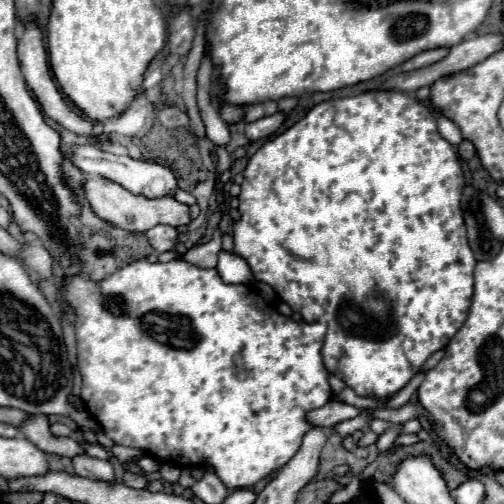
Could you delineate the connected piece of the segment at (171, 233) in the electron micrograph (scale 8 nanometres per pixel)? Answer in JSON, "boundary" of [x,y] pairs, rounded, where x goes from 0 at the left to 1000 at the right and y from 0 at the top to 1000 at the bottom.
{"boundary":[[[313,444],[313,448],[298,452],[298,456],[290,460],[290,468],[294,468],[298,488],[302,488],[310,500],[329,500],[329,496],[337,496],[337,492],[349,484],[349,476],[353,476],[349,452],[345,452],[345,448],[329,448],[329,444]]]}

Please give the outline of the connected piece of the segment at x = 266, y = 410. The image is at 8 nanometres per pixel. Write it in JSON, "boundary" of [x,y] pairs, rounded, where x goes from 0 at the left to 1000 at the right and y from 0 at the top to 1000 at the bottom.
{"boundary":[[[274,516],[230,536],[222,548],[198,560],[187,560],[163,544],[135,548],[127,556],[123,587],[127,587],[127,599],[139,603],[151,627],[147,655],[151,655],[151,683],[155,683],[155,734],[163,746],[159,790],[171,813],[202,845],[206,861],[222,869],[230,881],[278,889],[294,905],[329,921],[345,921],[357,929],[369,929],[369,925],[421,929],[452,972],[500,968],[508,956],[556,933],[587,901],[587,889],[595,889],[595,873],[603,857],[619,849],[603,833],[603,821],[611,813],[643,806],[659,786],[655,762],[651,762],[651,734],[635,702],[647,647],[635,639],[623,639],[623,643],[583,639],[579,631],[552,623],[544,611],[532,611],[532,607],[520,607],[516,599],[496,595],[492,583],[496,583],[496,571],[488,563],[448,563],[440,560],[429,532],[393,532],[369,516],[341,516],[329,524],[321,520],[298,524],[290,516]]]}

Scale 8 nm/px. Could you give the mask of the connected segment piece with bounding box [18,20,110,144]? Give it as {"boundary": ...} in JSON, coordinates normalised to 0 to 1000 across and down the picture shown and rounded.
{"boundary":[[[56,40],[56,44],[52,44],[44,79],[36,83],[36,119],[40,119],[44,147],[48,147],[48,155],[52,155],[52,167],[56,167],[56,175],[63,179],[63,187],[71,190],[71,198],[75,198],[75,206],[79,206],[87,230],[95,230],[99,238],[123,246],[131,258],[139,258],[139,262],[147,262],[147,266],[171,274],[171,278],[194,278],[198,286],[214,286],[214,282],[218,282],[214,266],[206,266],[206,262],[202,262],[202,266],[190,266],[190,262],[187,262],[187,250],[190,250],[190,246],[187,246],[183,238],[163,234],[159,226],[151,226],[151,222],[131,206],[131,198],[123,194],[123,187],[115,183],[115,171],[111,171],[111,163],[107,163],[107,155],[103,155],[103,143],[99,143],[99,131],[95,131],[95,115],[91,115],[91,99],[87,99],[83,63],[79,63],[79,56],[75,56],[75,48],[71,48],[67,40]]]}

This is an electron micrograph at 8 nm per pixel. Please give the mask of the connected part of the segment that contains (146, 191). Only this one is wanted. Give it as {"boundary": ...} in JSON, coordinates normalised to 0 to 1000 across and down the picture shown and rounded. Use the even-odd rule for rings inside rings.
{"boundary":[[[175,282],[147,286],[143,321],[147,321],[147,329],[155,329],[171,345],[198,345],[198,349],[246,369],[250,377],[258,377],[266,385],[278,385],[278,389],[290,389],[290,393],[345,389],[345,381],[353,377],[349,349],[329,329],[298,325],[298,321],[282,321],[282,317],[262,317],[250,306],[238,306],[238,302],[218,298],[218,294],[198,294],[190,286],[175,286]]]}

